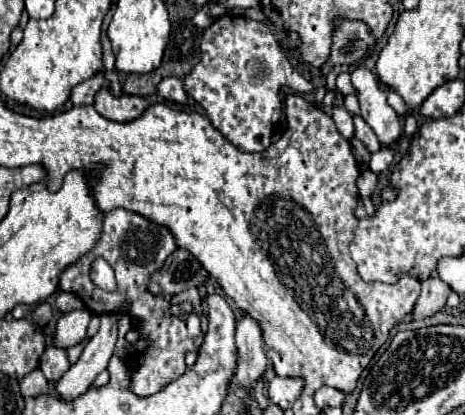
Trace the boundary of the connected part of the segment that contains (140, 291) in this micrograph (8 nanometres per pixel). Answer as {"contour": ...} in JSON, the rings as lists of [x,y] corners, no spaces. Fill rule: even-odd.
{"contour":[[[113,209],[105,213],[103,217],[103,229],[97,245],[85,253],[81,259],[77,259],[73,265],[65,267],[59,277],[59,291],[75,293],[91,311],[93,315],[103,313],[127,313],[141,335],[141,339],[151,341],[151,345],[143,351],[143,355],[137,359],[135,369],[131,369],[129,389],[137,397],[151,397],[163,389],[163,385],[169,385],[171,381],[177,381],[187,365],[185,365],[185,353],[187,351],[199,351],[203,343],[203,329],[201,319],[195,311],[191,311],[185,319],[179,315],[171,315],[171,297],[165,295],[153,295],[149,291],[149,283],[155,271],[163,267],[163,257],[171,255],[177,249],[173,235],[169,229],[141,217],[139,213],[127,211],[127,209]],[[95,257],[107,259],[107,263],[115,269],[117,277],[117,289],[115,291],[101,291],[93,285],[89,279],[89,269]]]}

